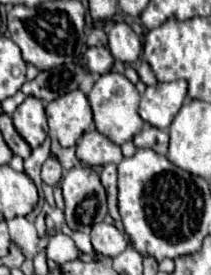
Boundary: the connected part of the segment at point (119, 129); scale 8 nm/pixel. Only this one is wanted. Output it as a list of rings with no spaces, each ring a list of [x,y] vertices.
[[[109,71],[105,75],[101,75],[91,93],[87,95],[91,109],[93,109],[93,119],[95,119],[95,127],[97,131],[101,131],[105,137],[109,137],[113,143],[123,145],[125,141],[133,139],[141,127],[143,127],[143,119],[139,117],[137,109],[139,109],[139,93],[135,89],[135,85],[121,73]]]

